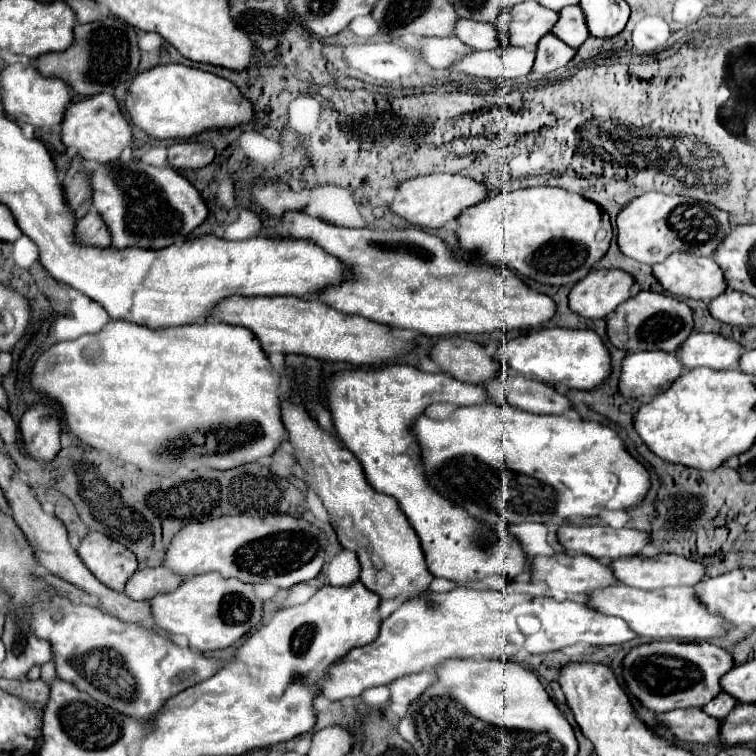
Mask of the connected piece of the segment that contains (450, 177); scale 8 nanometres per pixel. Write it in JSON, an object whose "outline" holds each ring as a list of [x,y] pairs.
{"outline":[[[427,174],[401,182],[391,202],[391,210],[413,226],[441,228],[445,222],[455,220],[461,214],[461,210],[479,204],[485,198],[485,192],[487,186],[461,174]]]}

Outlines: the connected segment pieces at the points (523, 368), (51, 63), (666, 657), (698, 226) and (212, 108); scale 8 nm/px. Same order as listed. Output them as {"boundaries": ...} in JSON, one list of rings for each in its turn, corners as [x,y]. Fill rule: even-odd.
{"boundaries":[[[[541,328],[537,332],[523,334],[501,346],[495,358],[509,370],[537,380],[549,386],[567,386],[577,390],[591,390],[611,374],[609,352],[601,338],[593,330],[569,330],[569,328]]],[[[107,16],[91,24],[75,24],[75,40],[63,52],[49,52],[39,56],[33,66],[47,78],[59,78],[69,84],[71,92],[77,96],[93,96],[99,92],[113,92],[119,84],[129,82],[137,74],[139,66],[139,46],[133,26],[127,22]]],[[[659,640],[631,648],[623,658],[623,680],[629,692],[651,712],[669,712],[677,708],[703,708],[719,692],[719,678],[733,668],[727,650],[709,642]]],[[[647,192],[631,200],[617,214],[617,246],[619,250],[643,264],[657,264],[673,252],[689,252],[695,256],[713,256],[717,244],[731,230],[729,214],[687,196]]],[[[183,64],[155,66],[137,74],[125,94],[125,110],[137,128],[157,140],[191,138],[203,130],[233,128],[253,118],[251,102],[235,84]]]]}

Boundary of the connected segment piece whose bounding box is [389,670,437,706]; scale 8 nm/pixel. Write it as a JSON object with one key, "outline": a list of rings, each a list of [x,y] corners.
{"outline":[[[425,670],[413,676],[401,676],[393,684],[389,684],[391,690],[391,702],[397,704],[411,704],[427,686],[431,686],[437,680],[437,674],[433,670]]]}

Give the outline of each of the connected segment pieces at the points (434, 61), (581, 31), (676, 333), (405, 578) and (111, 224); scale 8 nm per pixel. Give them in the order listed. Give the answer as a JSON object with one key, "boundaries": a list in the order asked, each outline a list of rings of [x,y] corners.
{"boundaries":[[[[449,36],[449,38],[425,38],[421,42],[421,56],[431,68],[451,68],[455,64],[453,60],[459,60],[463,54],[469,54],[469,52],[473,52],[473,50],[469,50],[465,44],[455,40],[455,36]]],[[[577,6],[561,8],[557,26],[553,26],[551,34],[555,34],[559,40],[569,44],[571,48],[579,48],[589,36],[587,26],[585,26],[585,16],[583,16],[581,8],[577,8]]],[[[639,290],[635,296],[617,306],[617,310],[607,318],[609,342],[621,350],[661,350],[675,352],[679,344],[693,332],[691,308],[671,296],[659,292]]],[[[283,400],[281,420],[289,434],[289,442],[297,450],[295,458],[303,468],[305,484],[321,498],[323,506],[331,514],[331,524],[341,546],[357,552],[361,562],[359,580],[383,600],[397,596],[409,600],[429,590],[433,576],[427,570],[419,536],[413,532],[399,504],[391,496],[375,492],[367,484],[357,458],[347,448],[341,448],[339,440],[331,432],[325,432],[301,404]]],[[[129,160],[127,164],[111,162],[109,168],[107,168],[107,164],[101,164],[91,172],[91,186],[93,186],[91,202],[109,228],[113,248],[161,250],[171,244],[181,244],[207,218],[207,206],[205,206],[201,194],[195,190],[195,186],[183,174],[179,174],[177,170],[171,170],[167,166],[157,168],[157,166],[145,164],[141,160]]]]}

